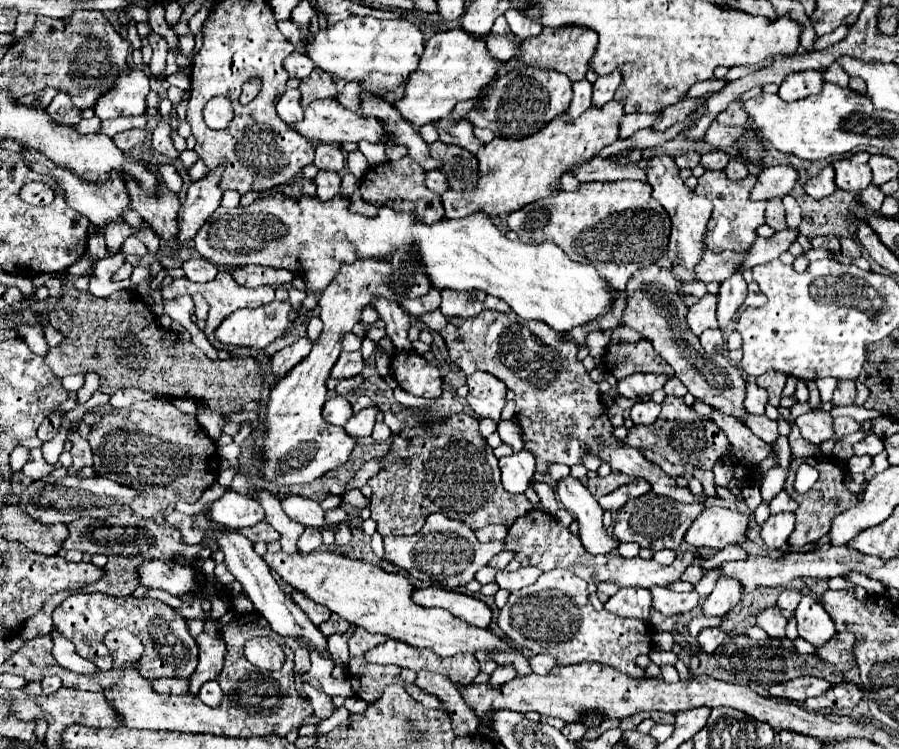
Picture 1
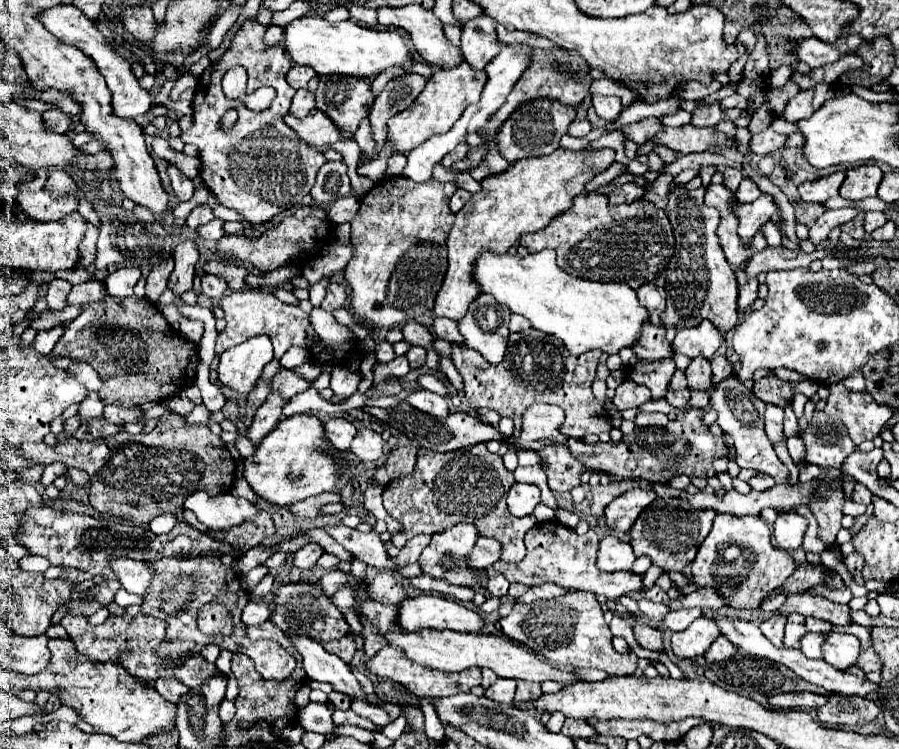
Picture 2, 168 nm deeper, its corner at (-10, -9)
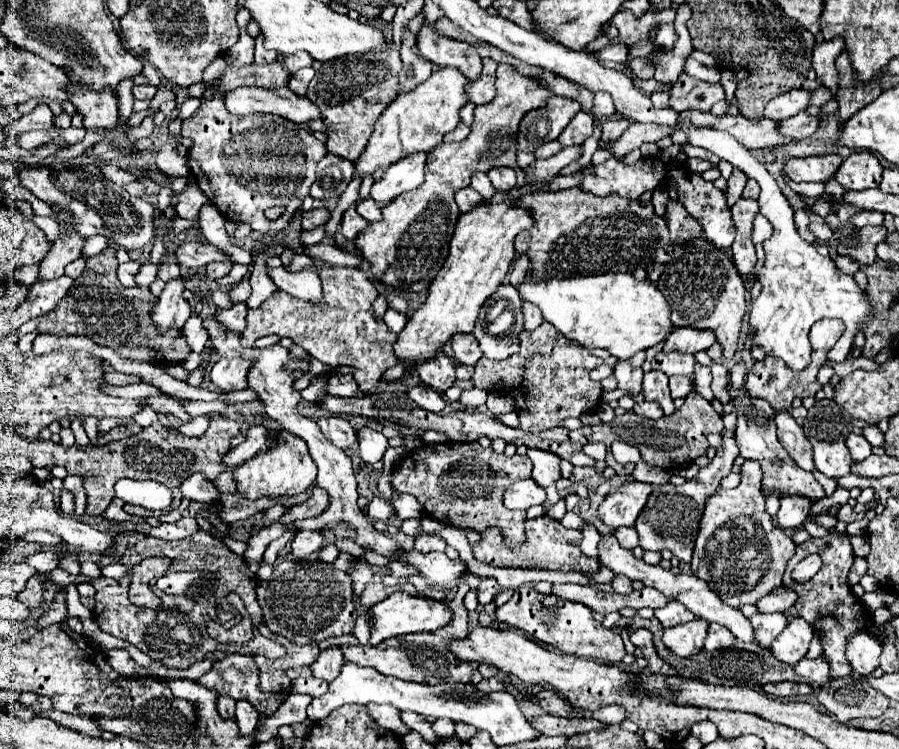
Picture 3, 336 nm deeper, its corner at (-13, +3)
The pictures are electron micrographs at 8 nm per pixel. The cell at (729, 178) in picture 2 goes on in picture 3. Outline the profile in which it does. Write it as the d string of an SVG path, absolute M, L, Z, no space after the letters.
M733 170L731 178L727 180L727 190L725 190L725 194L727 194L727 204L729 204L729 206L733 206L733 204L741 198L741 192L743 192L743 188L745 188L745 182L747 182L747 176L745 176L741 170Z

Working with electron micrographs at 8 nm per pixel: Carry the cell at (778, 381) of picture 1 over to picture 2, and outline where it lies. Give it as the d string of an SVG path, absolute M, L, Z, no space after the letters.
M788 404L788 406L786 406L786 418L784 418L784 434L786 434L786 436L796 436L798 432L800 432L798 418L794 416L794 412L792 412L792 406Z

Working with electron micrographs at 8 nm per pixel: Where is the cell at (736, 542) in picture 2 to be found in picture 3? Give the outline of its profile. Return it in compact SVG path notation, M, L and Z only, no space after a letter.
M745 460L741 466L741 484L733 490L719 490L707 500L693 550L693 574L705 580L709 588L733 608L755 604L763 594L779 588L785 566L795 554L795 542L773 524L773 518L765 510L762 479L759 462Z

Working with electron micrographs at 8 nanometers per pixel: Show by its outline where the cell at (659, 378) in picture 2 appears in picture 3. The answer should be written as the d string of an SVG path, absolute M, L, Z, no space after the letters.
M651 370L645 372L643 376L643 396L645 400L655 400L661 404L665 414L671 414L675 410L673 406L673 398L669 394L669 386L667 386L667 374L659 372L659 370Z

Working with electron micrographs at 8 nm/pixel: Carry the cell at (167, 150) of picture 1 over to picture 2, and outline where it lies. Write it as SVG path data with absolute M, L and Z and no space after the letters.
M170 166L170 168L168 168L168 174L170 174L170 180L172 180L172 190L174 190L176 198L178 198L180 202L190 200L192 194L194 194L194 182L188 180L186 176L182 176L176 166Z

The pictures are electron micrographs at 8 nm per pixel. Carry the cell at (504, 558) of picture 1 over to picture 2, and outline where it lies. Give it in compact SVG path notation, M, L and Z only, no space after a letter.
M494 576L494 578L490 578L490 580L486 582L486 590L490 592L490 596L494 596L494 598L498 598L498 600L506 598L508 586L510 586L510 582L508 582L504 576Z

